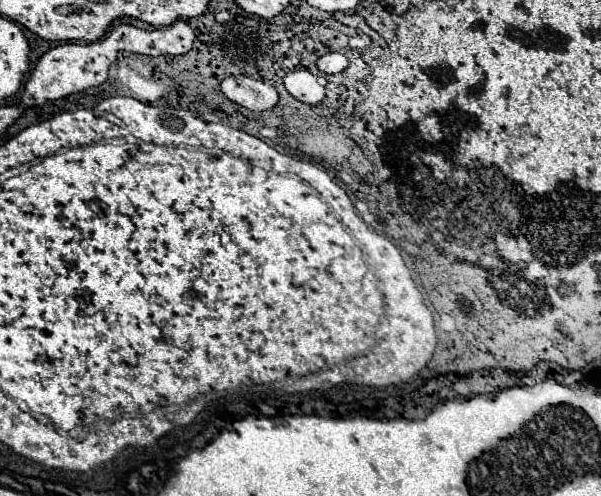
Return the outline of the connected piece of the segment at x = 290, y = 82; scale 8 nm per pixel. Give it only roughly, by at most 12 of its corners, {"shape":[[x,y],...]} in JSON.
{"shape":[[308,70],[284,76],[284,88],[300,102],[318,104],[324,86]]}

